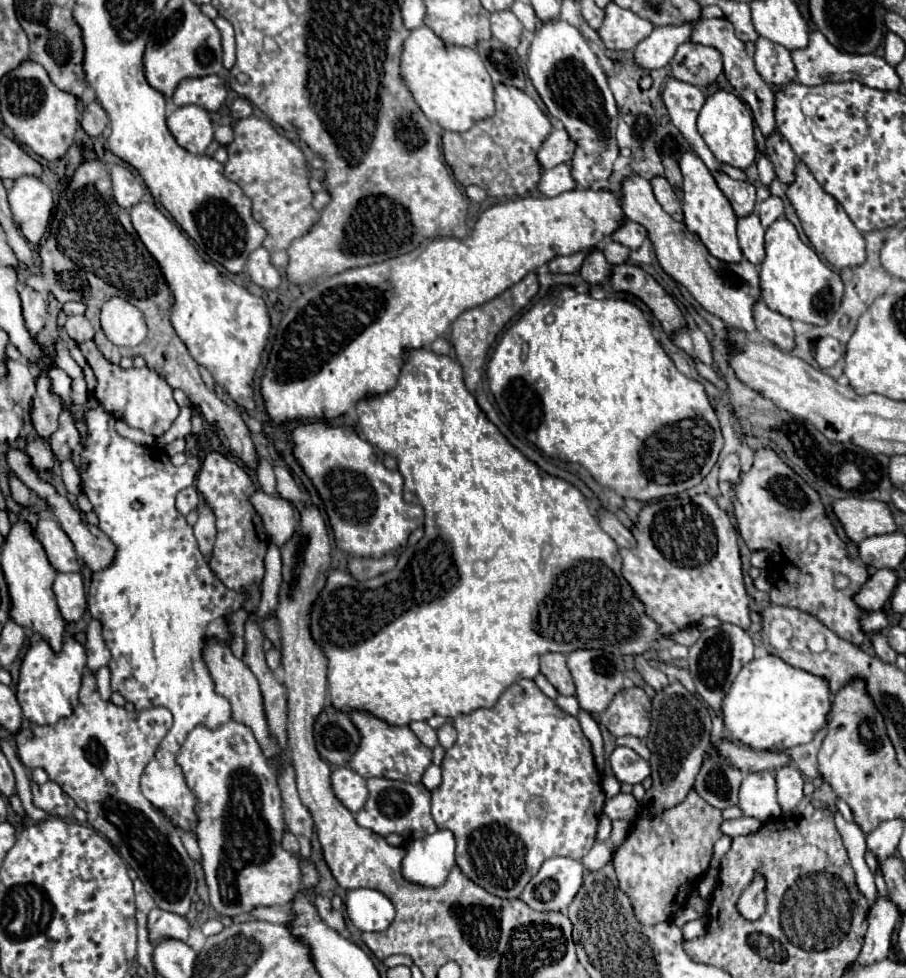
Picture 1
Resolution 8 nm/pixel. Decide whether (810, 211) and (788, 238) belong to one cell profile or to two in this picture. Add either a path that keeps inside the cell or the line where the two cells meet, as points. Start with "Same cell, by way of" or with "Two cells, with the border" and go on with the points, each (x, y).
Two cells, with the border (798, 227), (802, 235)

